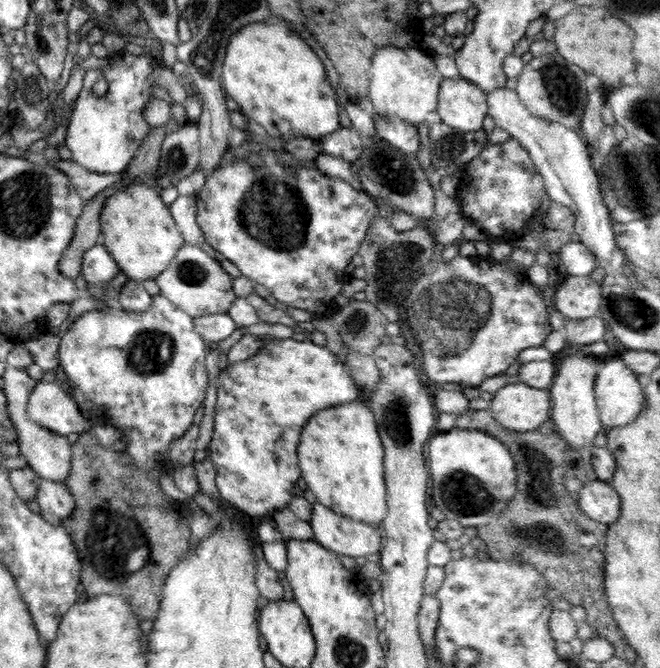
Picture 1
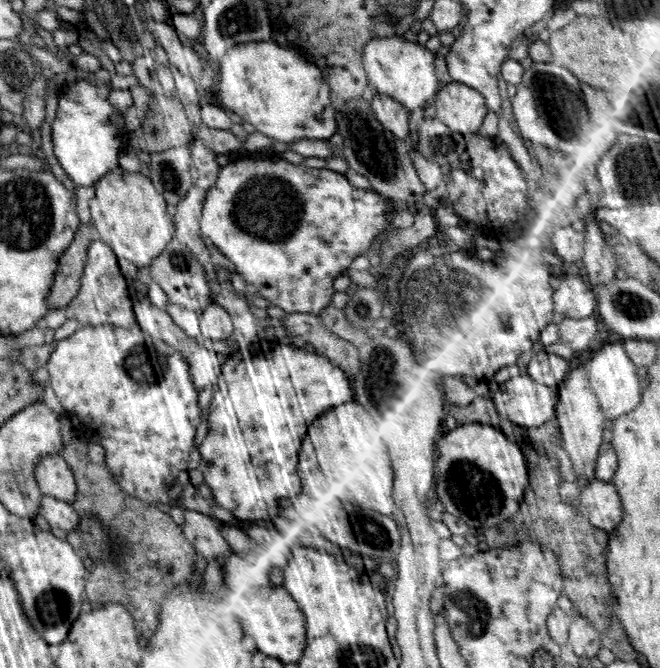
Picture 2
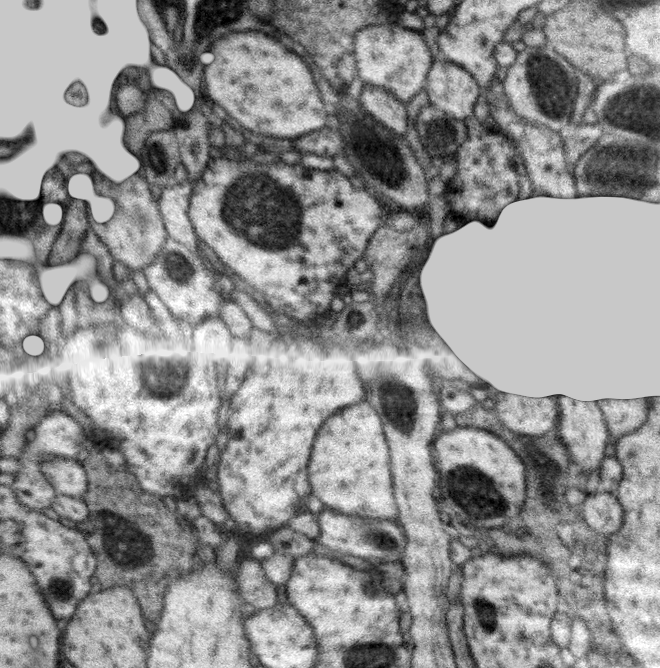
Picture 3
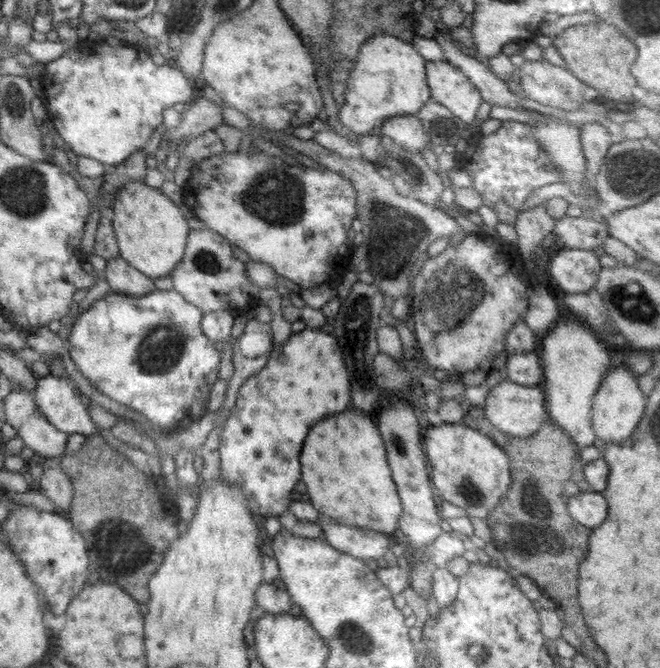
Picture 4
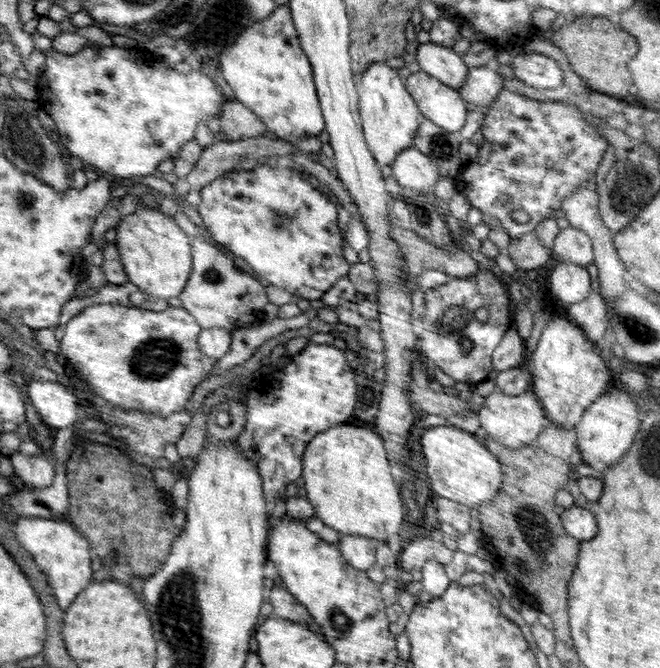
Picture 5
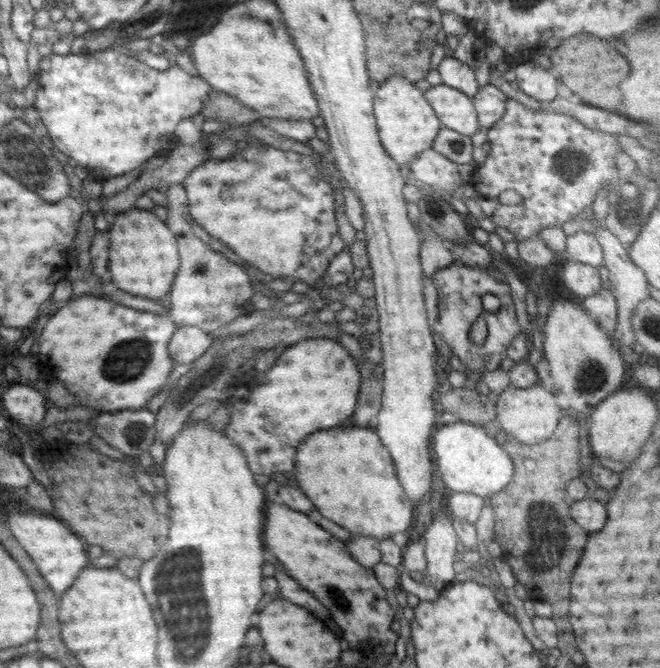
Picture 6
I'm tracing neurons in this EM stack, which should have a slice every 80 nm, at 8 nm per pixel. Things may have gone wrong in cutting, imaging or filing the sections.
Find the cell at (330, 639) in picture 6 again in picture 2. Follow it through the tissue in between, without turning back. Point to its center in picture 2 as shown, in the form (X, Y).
(270, 616)

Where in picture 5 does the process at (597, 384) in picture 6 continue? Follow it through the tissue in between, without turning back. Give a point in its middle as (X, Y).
(567, 371)

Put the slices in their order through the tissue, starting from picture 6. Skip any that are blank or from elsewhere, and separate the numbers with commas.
6, 5, 4, 1, 3, 2

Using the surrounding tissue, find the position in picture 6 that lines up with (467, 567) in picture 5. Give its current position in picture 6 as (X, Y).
(473, 563)

